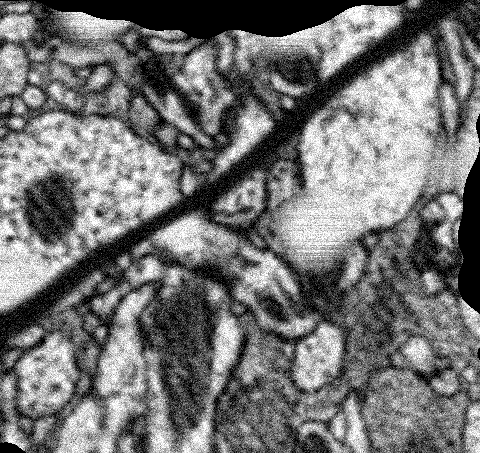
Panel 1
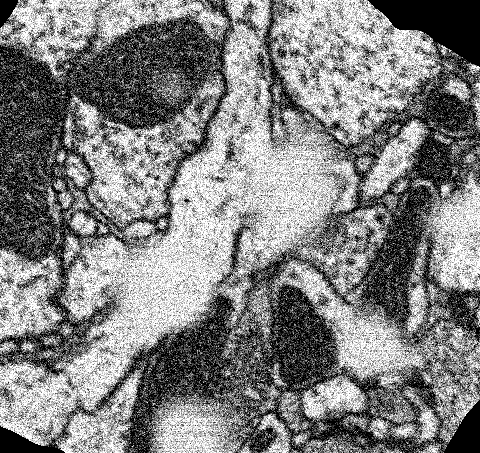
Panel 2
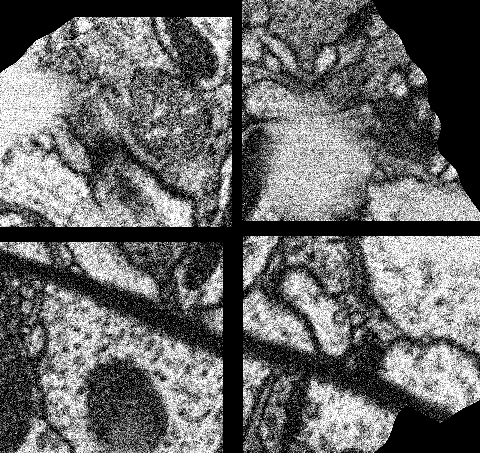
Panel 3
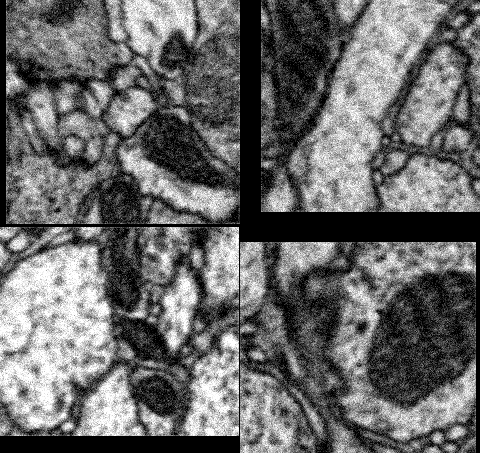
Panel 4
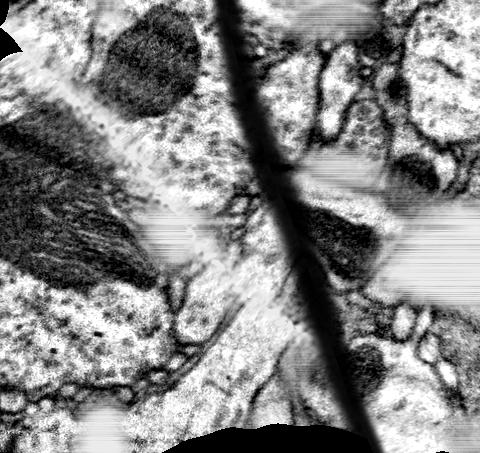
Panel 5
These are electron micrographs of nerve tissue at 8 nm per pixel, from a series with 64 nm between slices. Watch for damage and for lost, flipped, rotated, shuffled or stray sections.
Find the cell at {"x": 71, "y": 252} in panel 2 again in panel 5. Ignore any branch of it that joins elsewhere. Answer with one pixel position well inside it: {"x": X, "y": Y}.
{"x": 178, "y": 286}

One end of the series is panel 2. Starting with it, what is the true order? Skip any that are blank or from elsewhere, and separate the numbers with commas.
2, 4, 5, 3, 1

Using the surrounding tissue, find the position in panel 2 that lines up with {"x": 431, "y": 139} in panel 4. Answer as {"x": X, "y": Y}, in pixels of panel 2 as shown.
{"x": 102, "y": 238}

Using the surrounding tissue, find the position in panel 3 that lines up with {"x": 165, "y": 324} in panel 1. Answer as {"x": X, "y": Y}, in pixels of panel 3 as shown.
{"x": 132, "y": 246}

